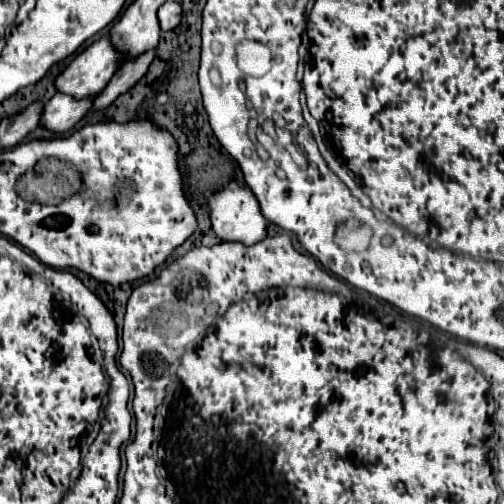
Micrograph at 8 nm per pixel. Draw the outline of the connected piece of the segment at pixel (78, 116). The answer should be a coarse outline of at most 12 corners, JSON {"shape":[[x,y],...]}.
{"shape":[[58,92],[46,102],[42,124],[54,132],[74,128],[96,96]]}

